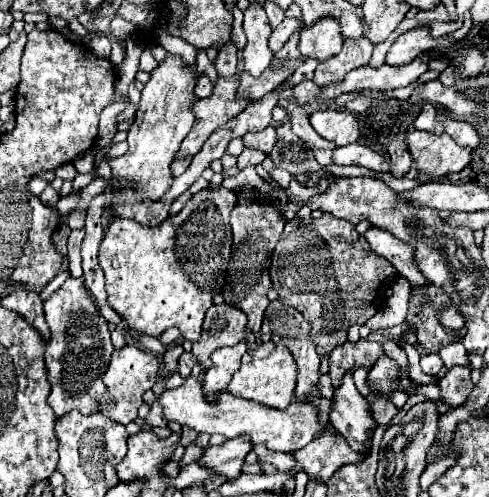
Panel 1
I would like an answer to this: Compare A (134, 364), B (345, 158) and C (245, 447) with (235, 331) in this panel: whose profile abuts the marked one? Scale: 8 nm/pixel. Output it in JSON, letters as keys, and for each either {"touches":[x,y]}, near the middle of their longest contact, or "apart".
{"A":"apart","B":"apart","C":"apart"}

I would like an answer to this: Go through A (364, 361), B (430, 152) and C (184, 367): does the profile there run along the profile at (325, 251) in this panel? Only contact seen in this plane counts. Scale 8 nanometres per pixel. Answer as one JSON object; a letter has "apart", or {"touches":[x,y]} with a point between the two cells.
{"A":{"touches":[336,346]},"B":"apart","C":"apart"}

